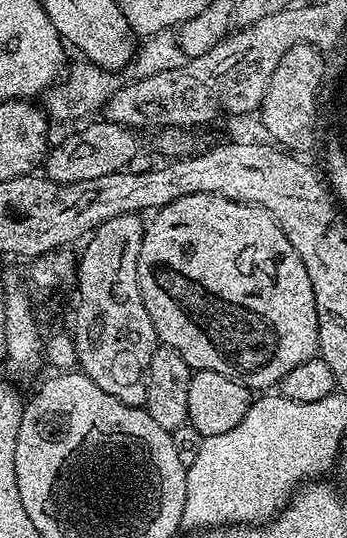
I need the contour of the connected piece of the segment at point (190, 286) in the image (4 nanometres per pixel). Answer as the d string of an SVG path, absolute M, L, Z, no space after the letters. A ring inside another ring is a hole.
M199 191L194 195L179 197L173 203L160 208L154 215L157 216L153 220L148 220L145 235L142 237L142 247L139 249L137 269L139 293L151 317L151 325L155 325L158 340L175 353L179 353L179 357L187 361L189 368L194 372L223 373L254 392L261 393L266 389L276 388L284 375L291 373L291 369L295 369L295 365L303 365L303 361L314 358L318 354L319 321L315 309L315 293L311 289L311 277L307 277L307 269L303 269L303 261L299 253L295 253L291 241L287 241L283 229L268 211L235 199L225 199L222 195L208 195Z

